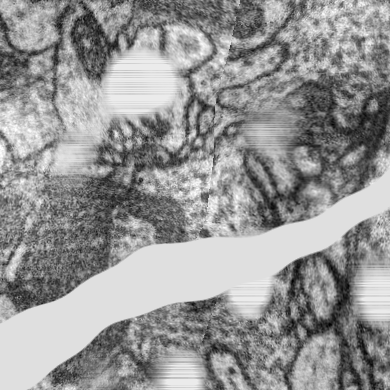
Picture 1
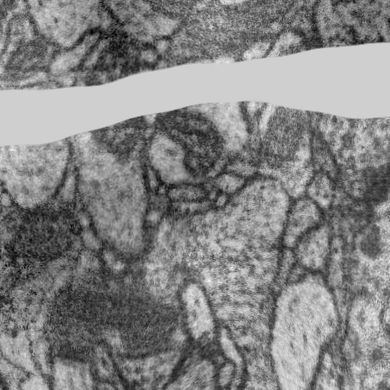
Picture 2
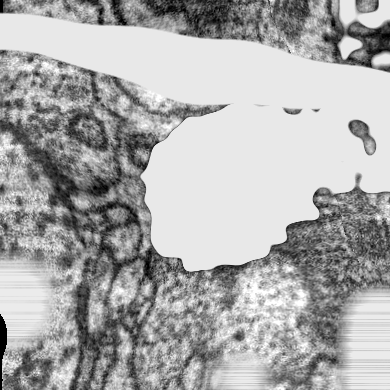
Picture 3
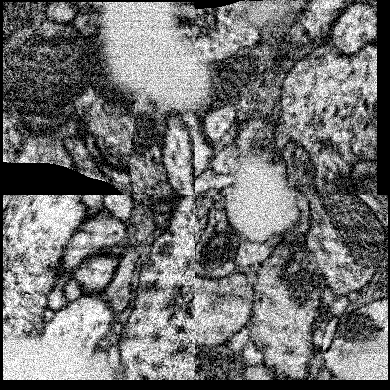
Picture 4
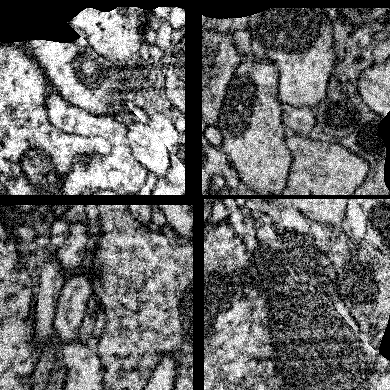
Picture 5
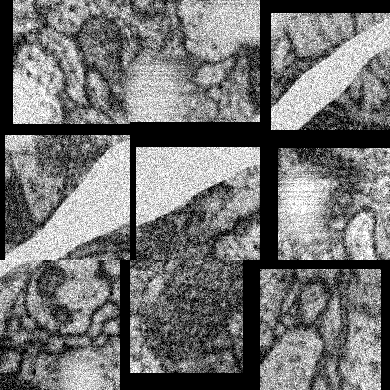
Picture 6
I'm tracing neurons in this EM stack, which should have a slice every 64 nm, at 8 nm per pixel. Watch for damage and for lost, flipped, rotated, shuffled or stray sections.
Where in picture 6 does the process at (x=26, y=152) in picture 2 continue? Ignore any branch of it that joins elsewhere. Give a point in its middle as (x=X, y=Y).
(x=317, y=18)

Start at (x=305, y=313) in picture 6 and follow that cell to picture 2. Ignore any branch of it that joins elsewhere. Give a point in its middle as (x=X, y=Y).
(x=311, y=253)

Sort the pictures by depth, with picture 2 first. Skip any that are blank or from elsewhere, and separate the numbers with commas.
2, 4, 6, 1, 5, 3

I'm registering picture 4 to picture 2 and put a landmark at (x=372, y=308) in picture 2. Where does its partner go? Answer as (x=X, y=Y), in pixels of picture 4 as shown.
(x=160, y=299)

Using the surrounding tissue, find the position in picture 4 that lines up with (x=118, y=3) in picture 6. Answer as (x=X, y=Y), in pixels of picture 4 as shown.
(x=312, y=123)

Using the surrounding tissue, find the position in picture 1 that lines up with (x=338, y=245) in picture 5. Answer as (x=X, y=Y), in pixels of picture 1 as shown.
(x=18, y=185)

